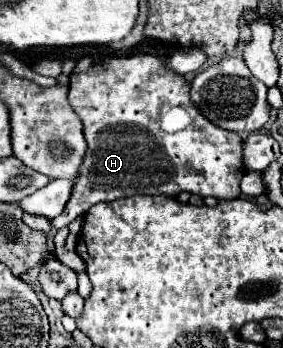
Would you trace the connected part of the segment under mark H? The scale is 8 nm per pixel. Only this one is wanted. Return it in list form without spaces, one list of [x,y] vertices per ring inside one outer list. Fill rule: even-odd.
[[[83,56],[71,72],[69,104],[83,122],[87,152],[81,170],[73,182],[71,198],[65,210],[51,220],[57,230],[73,222],[97,202],[111,202],[135,194],[179,196],[181,190],[187,190],[189,194],[199,194],[201,198],[215,196],[219,200],[233,200],[241,196],[239,182],[245,174],[241,136],[205,120],[189,98],[189,82],[185,82],[183,76],[167,70],[157,56]]]

